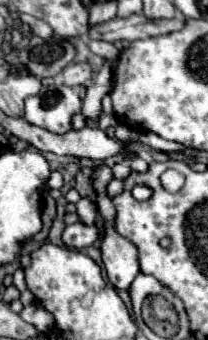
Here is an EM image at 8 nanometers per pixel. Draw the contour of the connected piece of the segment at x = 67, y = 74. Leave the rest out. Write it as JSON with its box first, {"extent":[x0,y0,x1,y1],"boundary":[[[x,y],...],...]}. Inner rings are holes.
{"extent":[61,62,93,86],"boundary":[[[71,62],[69,66],[65,66],[61,76],[67,86],[85,86],[87,80],[93,76],[93,70],[87,62]]]}

